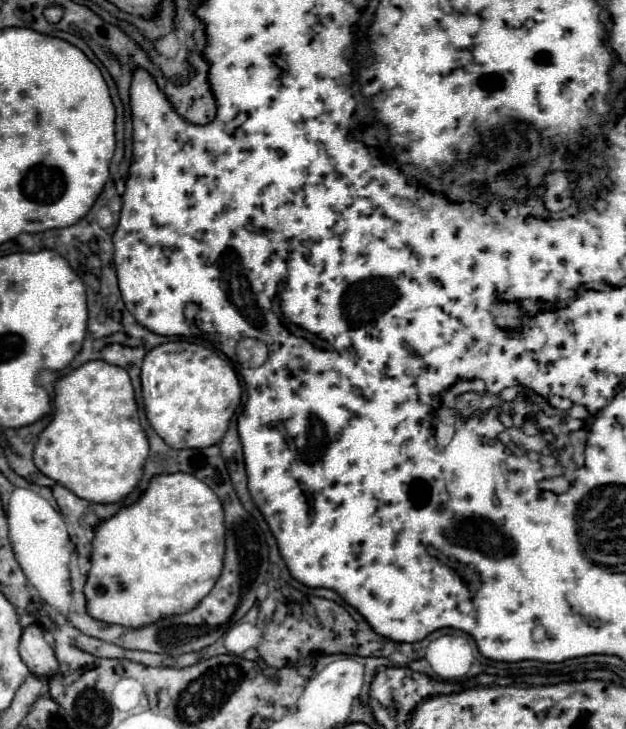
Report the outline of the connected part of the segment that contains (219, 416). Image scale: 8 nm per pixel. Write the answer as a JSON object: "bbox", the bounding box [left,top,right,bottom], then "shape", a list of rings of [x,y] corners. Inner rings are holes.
{"bbox":[141,342,241,448],"shape":[[[165,342],[149,350],[141,368],[141,384],[147,420],[171,448],[207,448],[217,444],[225,436],[235,408],[241,404],[241,386],[231,362],[193,342]]]}

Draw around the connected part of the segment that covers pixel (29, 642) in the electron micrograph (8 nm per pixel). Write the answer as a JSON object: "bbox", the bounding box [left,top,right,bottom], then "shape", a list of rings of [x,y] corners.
{"bbox":[19,624,59,678],"shape":[[[29,624],[27,628],[23,628],[19,640],[19,654],[29,666],[29,670],[41,678],[49,678],[59,668],[53,648],[45,642],[43,628],[39,624]]]}

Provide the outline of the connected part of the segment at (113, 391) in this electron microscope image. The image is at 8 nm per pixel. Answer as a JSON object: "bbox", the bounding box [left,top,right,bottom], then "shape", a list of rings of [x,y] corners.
{"bbox":[33,360,149,504],"shape":[[[103,360],[85,362],[83,366],[75,368],[73,372],[61,376],[55,382],[53,408],[55,408],[53,420],[39,434],[35,444],[35,452],[33,452],[35,466],[57,484],[67,486],[73,494],[77,494],[83,500],[99,502],[99,504],[123,500],[143,476],[143,464],[149,452],[149,442],[139,424],[137,402],[133,396],[133,386],[127,370]]]}

